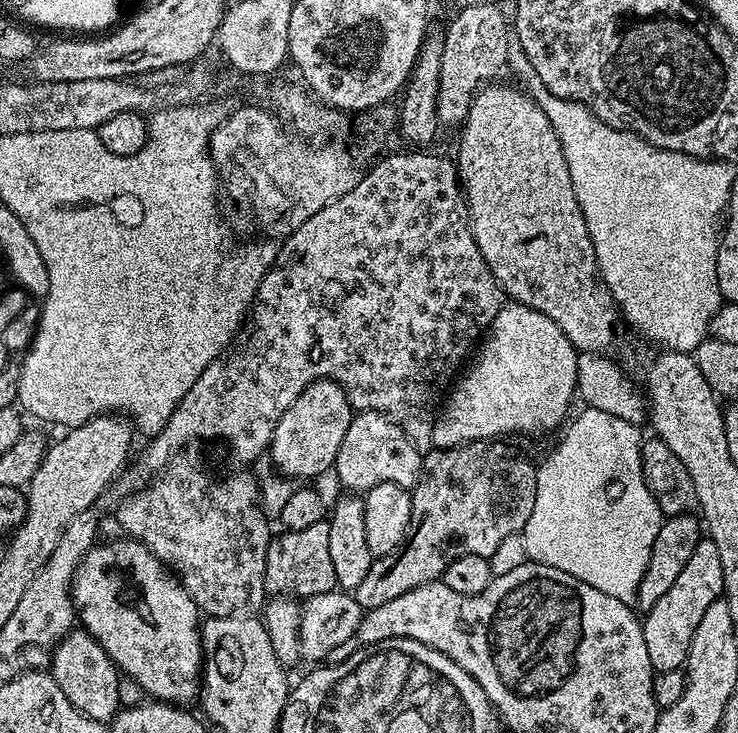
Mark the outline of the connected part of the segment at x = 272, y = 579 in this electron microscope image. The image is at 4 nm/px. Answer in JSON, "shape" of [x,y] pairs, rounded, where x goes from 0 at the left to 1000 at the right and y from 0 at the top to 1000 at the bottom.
{"shape":[[[443,708],[430,712],[416,723],[389,723],[370,730],[360,750],[360,789],[358,805],[364,814],[389,813],[416,816],[425,810],[442,810],[455,802],[453,767],[447,763],[449,714]]]}

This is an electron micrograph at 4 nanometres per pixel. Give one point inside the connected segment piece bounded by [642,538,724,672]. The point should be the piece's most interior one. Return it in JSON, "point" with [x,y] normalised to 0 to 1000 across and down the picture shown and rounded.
{"point":[907,854]}

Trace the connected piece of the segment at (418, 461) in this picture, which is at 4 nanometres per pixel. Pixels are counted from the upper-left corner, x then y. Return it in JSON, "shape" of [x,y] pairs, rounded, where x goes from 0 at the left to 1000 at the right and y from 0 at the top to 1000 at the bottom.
{"shape":[[[482,562],[474,576],[474,587],[469,587],[469,598],[463,598],[463,608],[458,608],[454,644],[472,664],[467,667],[482,674],[496,674],[518,658],[534,658],[557,668],[572,648],[572,619],[527,568],[516,562]]]}

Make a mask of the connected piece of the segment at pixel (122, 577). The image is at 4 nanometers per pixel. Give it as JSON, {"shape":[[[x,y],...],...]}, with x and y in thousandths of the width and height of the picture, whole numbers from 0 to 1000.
{"shape":[[[178,734],[163,735],[168,737],[152,737],[148,742],[131,741],[114,759],[112,767],[106,771],[102,783],[98,784],[98,823],[103,827],[107,850],[111,853],[112,861],[121,862],[136,877],[138,887],[144,887],[146,896],[157,905],[159,913],[172,926],[180,928],[187,936],[192,936],[192,941],[207,956],[255,963],[255,959],[259,955],[264,956],[274,943],[274,885],[271,883],[274,836],[267,829],[263,816],[257,816],[257,810],[249,802],[249,795],[244,793],[243,786],[226,769],[221,769],[198,744]]]}

